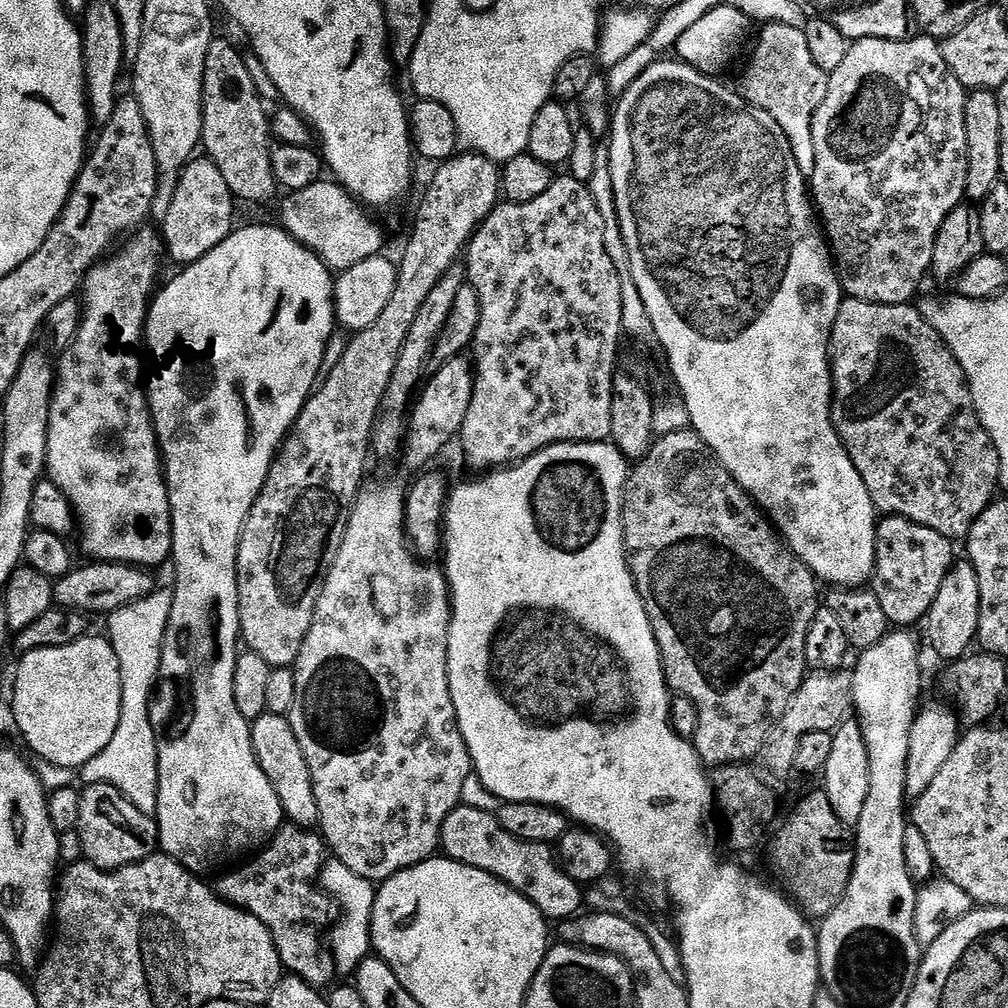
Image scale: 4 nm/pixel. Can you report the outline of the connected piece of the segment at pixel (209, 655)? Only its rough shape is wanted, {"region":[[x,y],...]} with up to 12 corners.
{"region":[[237,227],[155,293],[176,588],[159,851],[286,817],[234,702],[238,546],[334,335],[334,276]]}

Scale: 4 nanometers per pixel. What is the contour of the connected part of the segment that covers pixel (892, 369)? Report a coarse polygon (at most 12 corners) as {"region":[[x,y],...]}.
{"region":[[841,299],[832,425],[877,513],[949,538],[998,450],[925,313]]}

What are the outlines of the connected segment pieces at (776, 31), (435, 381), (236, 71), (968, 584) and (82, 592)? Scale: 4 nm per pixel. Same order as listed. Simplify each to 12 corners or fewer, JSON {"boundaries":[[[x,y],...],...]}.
{"boundaries":[[[765,23],[738,91],[806,178],[829,73],[803,28]],[[450,358],[427,377],[402,454],[412,470],[459,437],[474,364]],[[230,41],[206,50],[207,159],[237,201],[277,199],[270,112]],[[960,558],[922,629],[947,662],[978,634],[978,574]],[[92,560],[55,581],[74,612],[117,612],[157,591],[147,568]]]}

